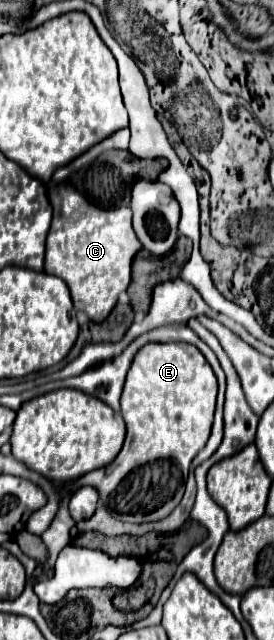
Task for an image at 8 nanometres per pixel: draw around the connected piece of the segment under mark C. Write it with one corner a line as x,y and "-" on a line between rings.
50,181
48,197
53,217
47,233
45,273
61,277
71,291
75,309
101,323
115,307
119,293
129,287
131,261
141,249
131,227
131,209
99,209
67,182

